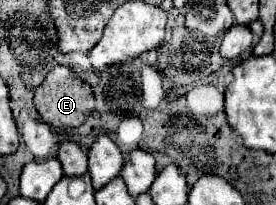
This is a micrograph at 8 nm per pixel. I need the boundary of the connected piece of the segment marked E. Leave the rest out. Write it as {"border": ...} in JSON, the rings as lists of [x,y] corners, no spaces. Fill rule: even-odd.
{"border":[[[55,66],[41,82],[41,86],[35,90],[33,102],[47,124],[55,128],[77,128],[93,110],[93,90],[69,66]]]}

